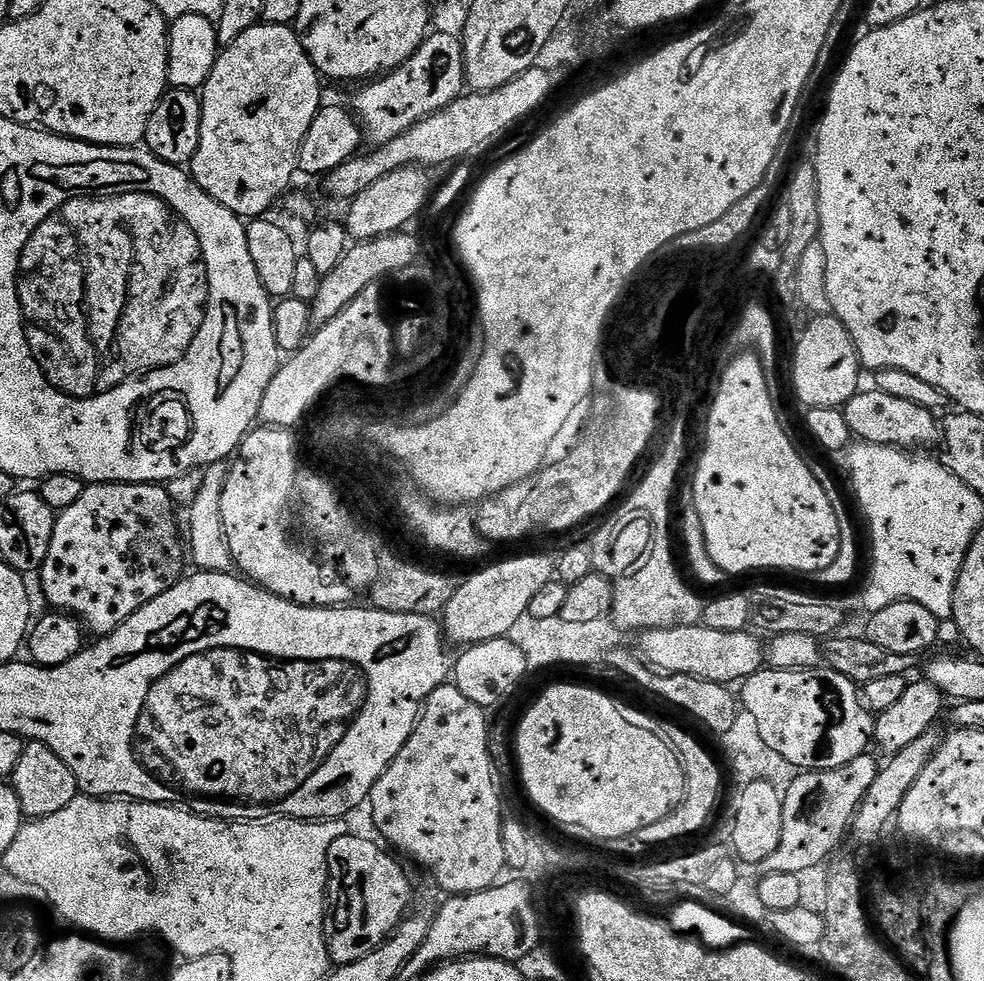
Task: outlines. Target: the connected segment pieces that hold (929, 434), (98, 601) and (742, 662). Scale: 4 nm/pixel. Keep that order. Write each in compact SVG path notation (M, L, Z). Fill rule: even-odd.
M875 390L861 391L844 405L844 417L852 430L853 437L866 444L886 444L895 448L915 449L916 444L932 444L938 440L937 413L930 408L914 406L902 398L893 398Z
M88 484L82 498L78 498L78 502L74 502L74 506L63 509L56 517L54 534L50 538L50 550L46 554L46 562L40 567L38 573L40 588L44 591L45 598L52 603L49 605L53 609L63 610L79 618L85 629L89 633L96 632L97 637L108 636L114 630L118 630L118 626L122 626L122 622L126 622L126 618L130 618L135 612L142 610L142 606L154 602L154 598L158 598L158 594L166 594L166 590L170 590L185 575L186 544L180 541L182 524L181 521L180 524L176 521L176 515L178 515L176 503L170 498L164 484Z
M691 624L681 628L652 628L649 632L639 633L639 655L644 664L651 666L657 673L696 676L699 680L732 686L735 680L743 682L755 672L761 671L766 664L766 644L759 635L751 636L751 631L727 632L705 628L700 624Z

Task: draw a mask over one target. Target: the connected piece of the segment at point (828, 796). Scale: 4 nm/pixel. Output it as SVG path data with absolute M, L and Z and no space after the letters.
M865 754L857 763L825 772L801 771L797 775L800 777L788 789L783 789L782 842L778 842L778 850L764 861L762 868L765 873L805 874L818 867L839 846L876 777L878 764L870 757Z

